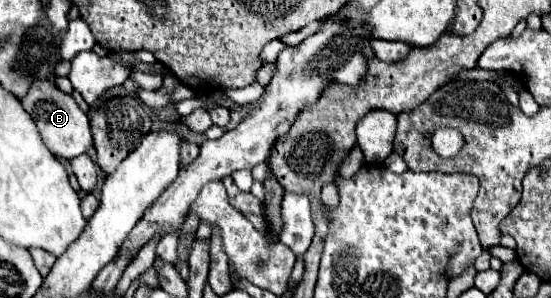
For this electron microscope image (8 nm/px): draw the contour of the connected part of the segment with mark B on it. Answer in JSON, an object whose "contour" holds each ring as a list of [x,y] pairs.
{"contour":[[[34,81],[28,95],[22,99],[22,107],[26,109],[26,113],[32,115],[46,147],[58,159],[74,159],[94,147],[86,113],[82,113],[80,107],[76,105],[76,101],[72,99],[72,95],[62,93],[54,85],[54,81]]]}

